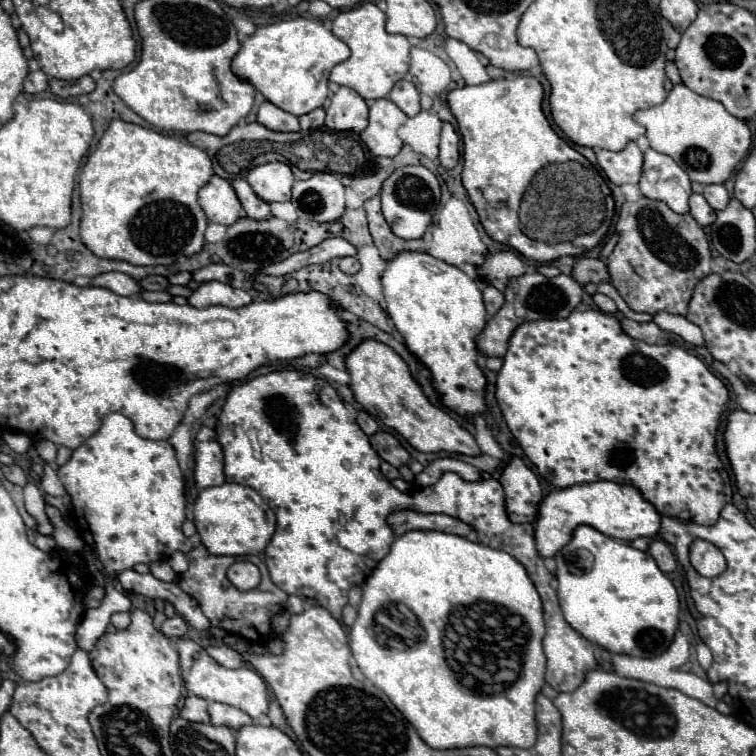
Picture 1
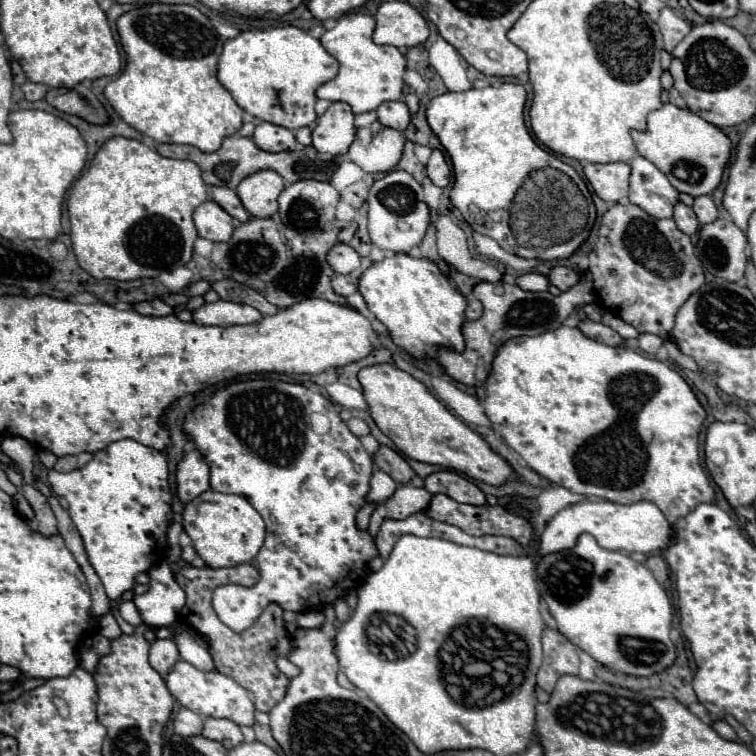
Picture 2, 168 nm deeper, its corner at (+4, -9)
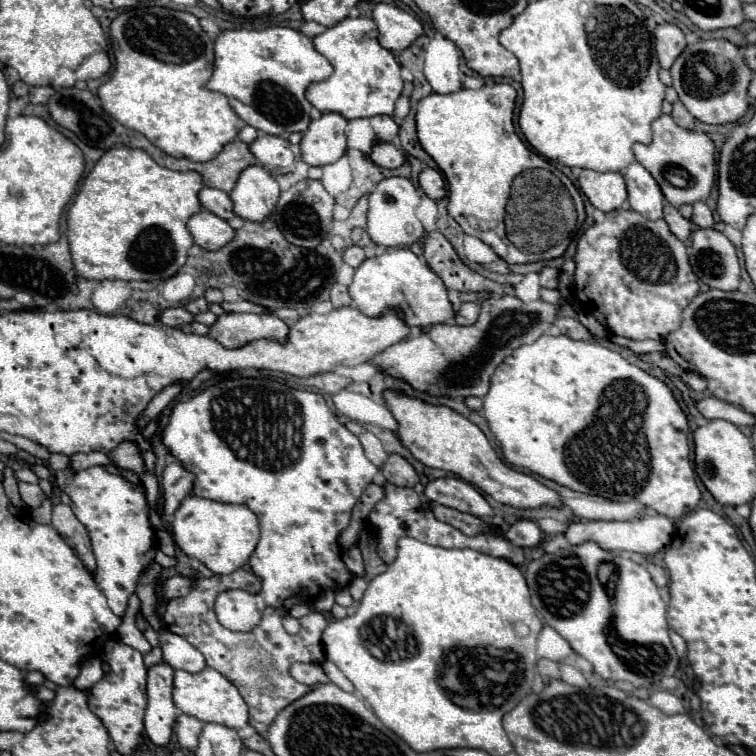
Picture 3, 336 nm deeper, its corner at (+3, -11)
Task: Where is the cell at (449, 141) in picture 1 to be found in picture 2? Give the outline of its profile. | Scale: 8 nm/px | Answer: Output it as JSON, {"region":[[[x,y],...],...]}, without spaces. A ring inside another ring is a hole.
{"region":[[[433,150],[429,162],[427,162],[427,176],[431,178],[431,182],[439,188],[445,188],[451,180],[451,168],[445,160],[445,154],[441,150]]]}

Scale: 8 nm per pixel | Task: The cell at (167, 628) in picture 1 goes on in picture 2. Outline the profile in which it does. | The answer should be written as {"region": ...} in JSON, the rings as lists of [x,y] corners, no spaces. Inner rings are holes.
{"region":[[[165,638],[165,640],[155,640],[151,644],[149,650],[149,662],[155,670],[159,670],[161,676],[167,676],[167,670],[171,670],[171,666],[179,660],[179,648],[175,644],[173,638]]]}

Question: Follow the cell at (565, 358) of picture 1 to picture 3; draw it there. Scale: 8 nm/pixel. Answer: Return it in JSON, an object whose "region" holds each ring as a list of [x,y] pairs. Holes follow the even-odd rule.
{"region":[[[540,336],[540,340],[516,348],[510,356],[506,356],[500,362],[500,366],[496,368],[496,374],[490,380],[490,390],[484,396],[484,416],[488,420],[490,432],[500,442],[504,458],[510,464],[514,464],[516,468],[526,468],[544,478],[550,478],[550,480],[554,480],[566,488],[572,488],[576,492],[598,494],[598,496],[604,496],[608,500],[616,500],[616,502],[638,500],[644,506],[654,508],[656,512],[660,512],[668,518],[686,516],[688,512],[692,512],[696,508],[696,504],[700,500],[700,490],[696,486],[696,474],[688,460],[688,454],[690,454],[690,450],[688,450],[688,420],[686,420],[682,408],[678,406],[678,402],[674,400],[672,392],[668,390],[668,386],[664,382],[646,374],[638,366],[626,362],[618,352],[604,348],[596,340],[572,340],[568,336]]]}

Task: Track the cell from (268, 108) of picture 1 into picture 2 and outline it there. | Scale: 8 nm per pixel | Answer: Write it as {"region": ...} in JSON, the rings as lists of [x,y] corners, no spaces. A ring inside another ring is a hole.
{"region":[[[259,122],[253,132],[253,140],[261,150],[267,150],[267,152],[295,150],[297,146],[295,134],[291,130],[271,124],[271,122]]]}

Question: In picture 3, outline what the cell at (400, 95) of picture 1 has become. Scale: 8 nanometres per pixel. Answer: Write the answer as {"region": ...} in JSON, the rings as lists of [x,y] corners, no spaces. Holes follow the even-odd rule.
{"region":[[[372,116],[370,122],[380,142],[392,142],[398,136],[398,124],[390,116]]]}

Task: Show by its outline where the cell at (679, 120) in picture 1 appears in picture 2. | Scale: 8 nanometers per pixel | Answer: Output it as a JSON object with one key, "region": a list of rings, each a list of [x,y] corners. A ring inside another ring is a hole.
{"region":[[[663,104],[663,108],[655,110],[647,118],[647,128],[643,132],[631,132],[637,150],[643,158],[651,160],[663,174],[667,174],[669,182],[679,190],[691,196],[711,194],[723,178],[723,170],[731,158],[731,140],[711,122],[699,118],[689,108],[679,108],[675,104]]]}

